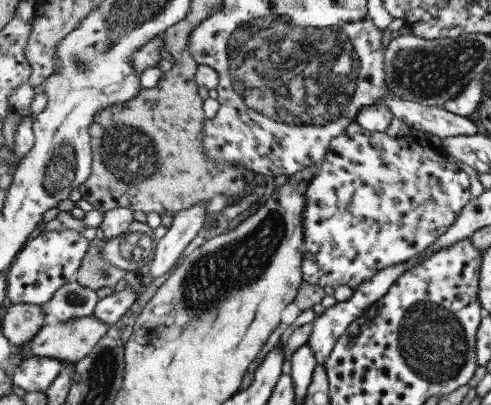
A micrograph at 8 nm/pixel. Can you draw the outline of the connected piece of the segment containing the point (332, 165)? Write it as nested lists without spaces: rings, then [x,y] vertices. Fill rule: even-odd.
[[[357,122],[350,124],[345,130],[344,135],[333,139],[329,155],[326,156],[324,163],[307,186],[307,196],[309,197],[309,206],[306,207],[306,250],[305,250],[305,281],[316,286],[337,287],[339,284],[347,284],[352,290],[360,287],[360,284],[366,280],[372,280],[378,272],[385,271],[386,268],[392,268],[396,264],[405,263],[416,253],[428,248],[446,229],[454,223],[458,213],[470,202],[472,194],[470,193],[470,178],[458,164],[450,162],[448,158],[426,150],[419,142],[414,142],[412,138],[390,138],[384,132],[370,132],[362,128]]]

